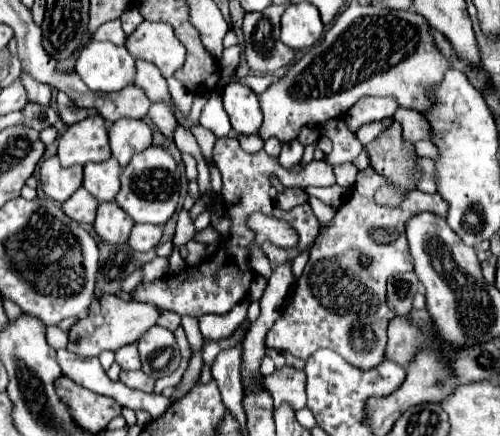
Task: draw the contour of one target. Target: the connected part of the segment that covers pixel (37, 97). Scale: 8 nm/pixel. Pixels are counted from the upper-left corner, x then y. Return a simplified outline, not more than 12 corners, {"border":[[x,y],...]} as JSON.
{"border":[[21,75],[29,101],[49,105],[51,87]]}

